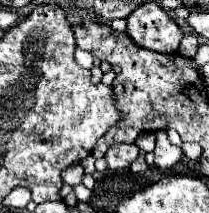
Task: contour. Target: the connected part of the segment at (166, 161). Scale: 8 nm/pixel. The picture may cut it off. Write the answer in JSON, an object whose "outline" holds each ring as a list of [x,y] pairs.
{"outline":[[[157,131],[155,135],[157,135],[157,143],[155,143],[155,151],[153,151],[155,153],[155,167],[169,169],[181,159],[181,147],[171,145],[165,131]]]}

